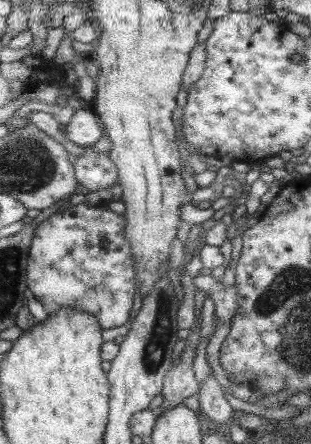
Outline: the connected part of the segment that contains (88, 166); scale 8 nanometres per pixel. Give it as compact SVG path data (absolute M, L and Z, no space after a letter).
M84 146L85 152L78 158L71 161L74 164L75 179L84 188L84 192L94 192L104 190L112 186L117 180L117 168L110 162L106 153L96 153L91 150L91 146Z

